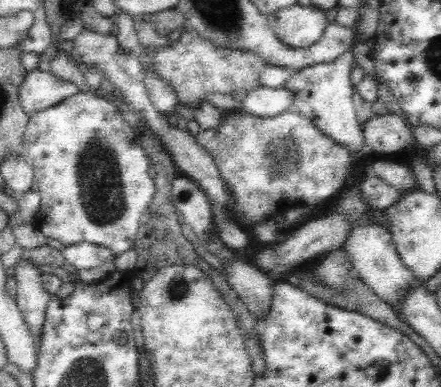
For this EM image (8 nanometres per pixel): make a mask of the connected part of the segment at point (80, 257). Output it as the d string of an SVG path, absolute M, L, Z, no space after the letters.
M87 242L69 244L61 249L61 253L65 258L65 263L77 269L101 266L105 261L113 258L111 249Z

